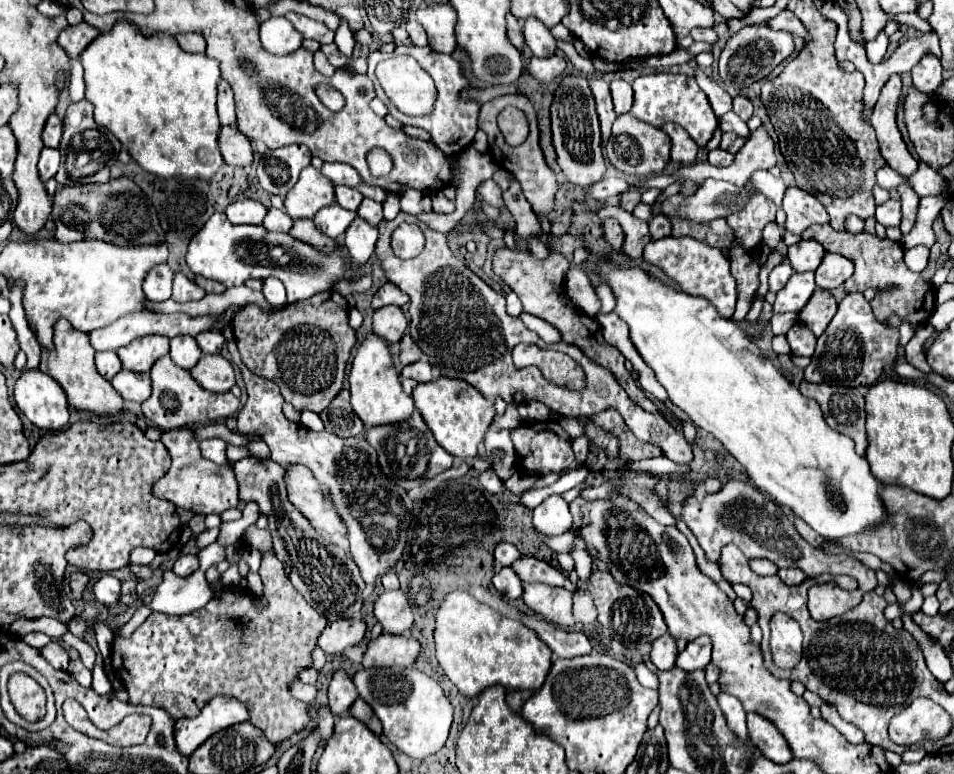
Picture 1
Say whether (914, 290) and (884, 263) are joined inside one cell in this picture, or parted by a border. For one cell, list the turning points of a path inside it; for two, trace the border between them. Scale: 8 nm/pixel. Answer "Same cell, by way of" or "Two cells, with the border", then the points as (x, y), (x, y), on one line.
Same cell, by way of (897, 278)

